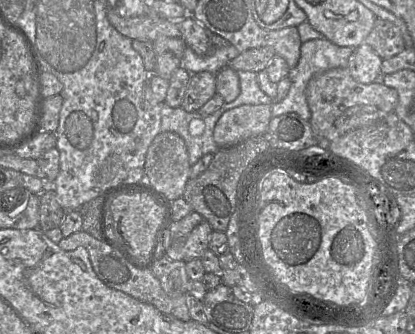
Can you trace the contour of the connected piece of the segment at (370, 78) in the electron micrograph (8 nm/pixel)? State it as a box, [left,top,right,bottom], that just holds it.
[347,43,383,84]

